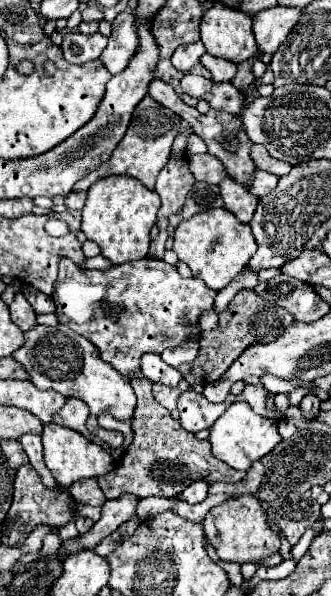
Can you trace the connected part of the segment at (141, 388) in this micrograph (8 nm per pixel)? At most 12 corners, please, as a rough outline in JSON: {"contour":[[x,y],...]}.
{"contour":[[137,378],[135,438],[97,480],[105,498],[175,498],[243,480]]}

